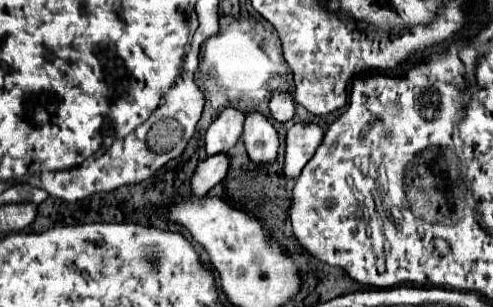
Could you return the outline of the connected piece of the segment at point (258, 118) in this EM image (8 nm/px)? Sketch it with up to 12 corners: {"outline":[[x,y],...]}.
{"outline":[[248,113],[242,133],[254,165],[268,167],[278,133],[262,113]]}

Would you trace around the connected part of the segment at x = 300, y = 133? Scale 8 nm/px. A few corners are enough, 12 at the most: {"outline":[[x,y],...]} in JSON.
{"outline":[[296,123],[286,135],[282,175],[296,179],[324,131]]}

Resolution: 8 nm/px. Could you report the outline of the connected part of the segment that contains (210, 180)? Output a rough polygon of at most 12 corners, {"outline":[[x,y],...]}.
{"outline":[[226,155],[204,159],[190,181],[192,195],[204,197],[228,173]]}

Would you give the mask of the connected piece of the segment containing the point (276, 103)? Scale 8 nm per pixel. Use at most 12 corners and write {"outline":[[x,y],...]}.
{"outline":[[274,93],[268,107],[280,123],[294,115],[290,93]]}

